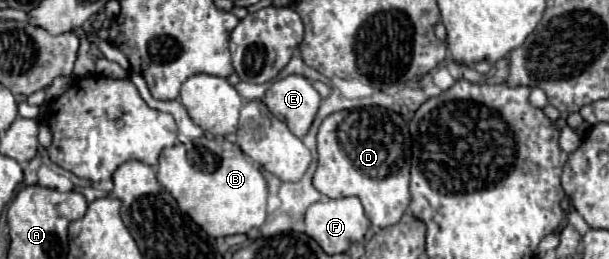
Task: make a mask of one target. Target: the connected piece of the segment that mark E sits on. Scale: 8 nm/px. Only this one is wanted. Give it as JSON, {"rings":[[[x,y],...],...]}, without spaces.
{"rings":[[[294,74],[276,80],[262,102],[266,102],[270,114],[282,118],[290,126],[294,136],[304,138],[320,106],[320,94],[312,88],[310,80]]]}

